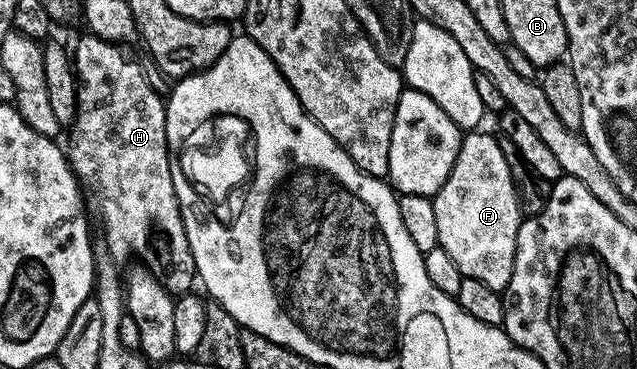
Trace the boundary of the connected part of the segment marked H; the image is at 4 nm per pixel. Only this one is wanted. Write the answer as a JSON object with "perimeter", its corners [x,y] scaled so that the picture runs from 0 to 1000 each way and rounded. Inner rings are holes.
{"perimeter":[[[140,87],[130,89],[130,95],[130,103],[118,125],[113,125],[113,176],[122,203],[126,230],[122,236],[122,314],[116,322],[113,350],[108,355],[108,360],[111,358],[110,407],[107,396],[110,455],[130,496],[143,493],[148,501],[149,520],[154,523],[154,580],[160,588],[160,623],[166,631],[168,645],[165,645],[165,653],[181,680],[199,678],[201,686],[212,688],[217,696],[215,707],[248,753],[251,770],[267,799],[284,802],[300,794],[301,775],[298,772],[308,764],[308,734],[305,729],[305,696],[298,672],[300,642],[289,618],[289,596],[283,585],[283,553],[276,542],[276,509],[272,499],[275,453],[267,450],[267,396],[261,388],[264,366],[261,358],[261,279],[256,257],[251,260],[242,247],[242,233],[229,214],[221,173],[214,160],[203,157],[192,138],[196,133],[187,117],[152,103],[149,92]]]}

